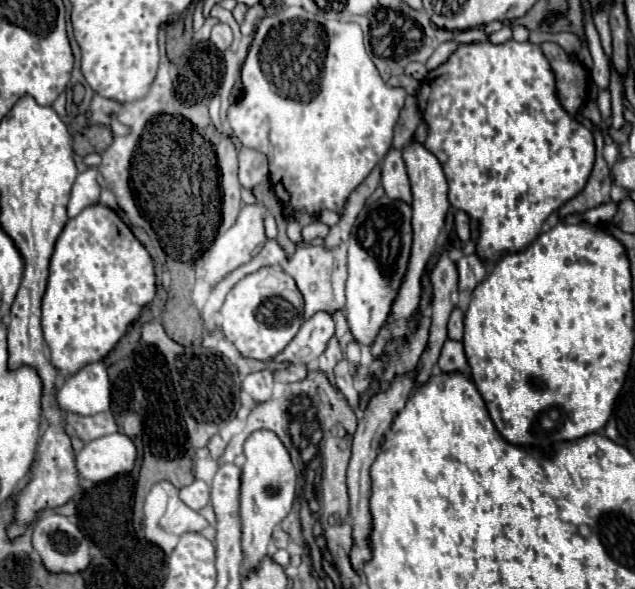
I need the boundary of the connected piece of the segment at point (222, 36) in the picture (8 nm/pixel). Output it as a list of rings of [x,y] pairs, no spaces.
[[[217,24],[213,26],[211,30],[211,42],[219,48],[219,50],[225,50],[231,46],[231,40],[233,40],[233,34],[231,34],[231,28],[227,24]]]

